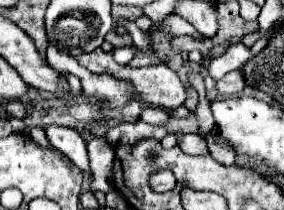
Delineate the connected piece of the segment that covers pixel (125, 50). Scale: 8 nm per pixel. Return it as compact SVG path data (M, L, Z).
M117 47L117 49L113 51L113 57L115 57L117 63L127 65L127 63L135 57L135 47Z

